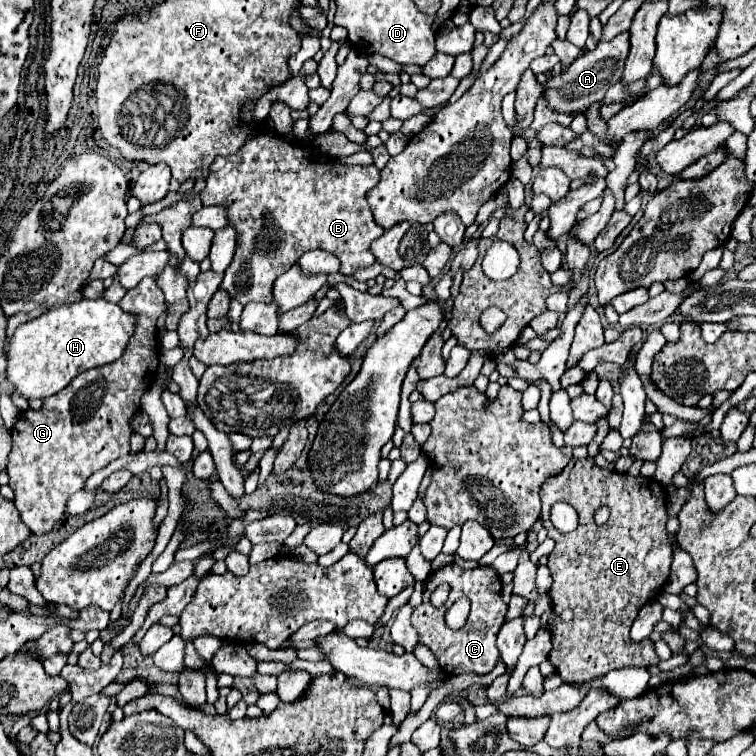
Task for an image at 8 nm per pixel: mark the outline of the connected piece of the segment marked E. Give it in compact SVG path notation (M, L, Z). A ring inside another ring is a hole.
M581 460L581 462L569 462L565 470L553 478L549 478L541 488L541 520L547 528L549 538L553 538L555 550L549 554L549 570L553 576L553 588L549 592L553 600L553 610L561 614L563 610L571 608L573 618L569 622L557 622L553 636L553 648L549 652L549 662L557 668L559 676L565 682L585 682L597 676L603 676L609 670L621 670L631 666L655 666L659 662L653 642L649 640L649 654L643 648L643 642L631 642L629 630L633 624L633 618L637 618L637 612L645 602L655 598L655 594L663 588L663 584L669 578L669 566L671 566L671 544L667 538L665 522L667 522L667 492L657 480L645 478L645 476L631 476L631 474L619 474L609 468L595 466L593 460ZM555 502L567 502L571 504L579 514L579 526L575 532L561 534L553 522L551 522L551 506ZM599 506L609 506L611 516L607 524L597 526L593 522L593 512Z

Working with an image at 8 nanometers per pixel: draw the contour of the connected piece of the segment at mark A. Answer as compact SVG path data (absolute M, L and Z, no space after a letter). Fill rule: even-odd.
M623 32L617 34L611 42L597 44L593 52L581 54L569 68L565 68L561 74L553 76L543 84L543 92L549 108L555 112L577 114L577 112L585 112L585 108L589 108L595 102L603 102L609 86L621 80L627 52L629 52L629 32Z

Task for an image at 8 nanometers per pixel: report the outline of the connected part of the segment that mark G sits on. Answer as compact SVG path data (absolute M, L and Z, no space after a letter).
M145 278L137 284L137 288L127 290L127 294L119 302L119 306L137 318L135 334L129 338L129 344L127 344L123 356L107 366L99 366L99 368L83 372L69 386L65 386L61 392L45 398L39 412L33 412L31 408L27 412L23 412L11 430L13 450L9 454L9 466L7 466L9 486L15 492L13 502L21 512L21 520L25 520L25 524L31 528L33 534L51 532L55 522L59 522L65 516L69 496L83 490L85 482L89 480L89 476L93 472L97 472L97 470L105 468L109 462L129 454L129 436L131 436L129 420L135 412L139 412L143 392L157 378L157 368L159 368L157 320L165 312L163 292L159 290L159 286L155 284L153 278Z

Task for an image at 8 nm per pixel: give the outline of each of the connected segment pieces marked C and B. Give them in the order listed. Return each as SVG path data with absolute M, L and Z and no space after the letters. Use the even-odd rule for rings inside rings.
M449 564L437 572L429 574L429 578L425 580L423 602L421 602L421 606L417 606L413 610L411 624L419 634L419 642L425 644L435 654L441 670L445 670L447 674L451 674L451 676L459 676L463 672L489 674L499 660L499 650L495 646L495 634L499 632L499 628L505 620L505 612L507 612L507 604L501 600L501 578L491 566L463 570L455 564ZM443 582L447 582L451 586L451 594L441 608L433 608L429 602L429 596ZM461 596L467 596L471 600L471 612L469 612L467 624L463 628L451 630L445 624L445 612Z
M259 134L257 138L249 140L239 152L229 156L217 156L211 164L207 186L201 192L201 202L203 206L223 206L229 224L237 230L235 258L225 270L221 288L241 304L271 302L273 280L287 272L301 254L315 248L335 254L341 260L339 272L343 276L351 276L355 270L375 264L375 256L371 254L369 246L375 238L383 234L383 228L377 228L373 214L369 212L365 192L373 188L373 184L377 184L379 170L375 166L343 166L341 162L317 159L333 158L323 156L313 146L307 150L299 144L285 144L279 134ZM261 234L275 234L273 242L269 244L269 250L259 246L257 240L261 238Z

